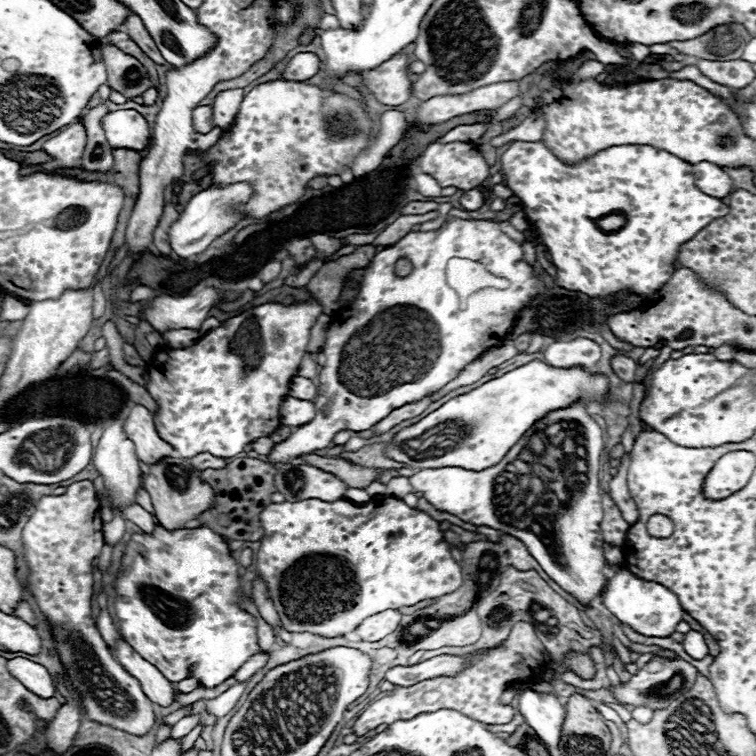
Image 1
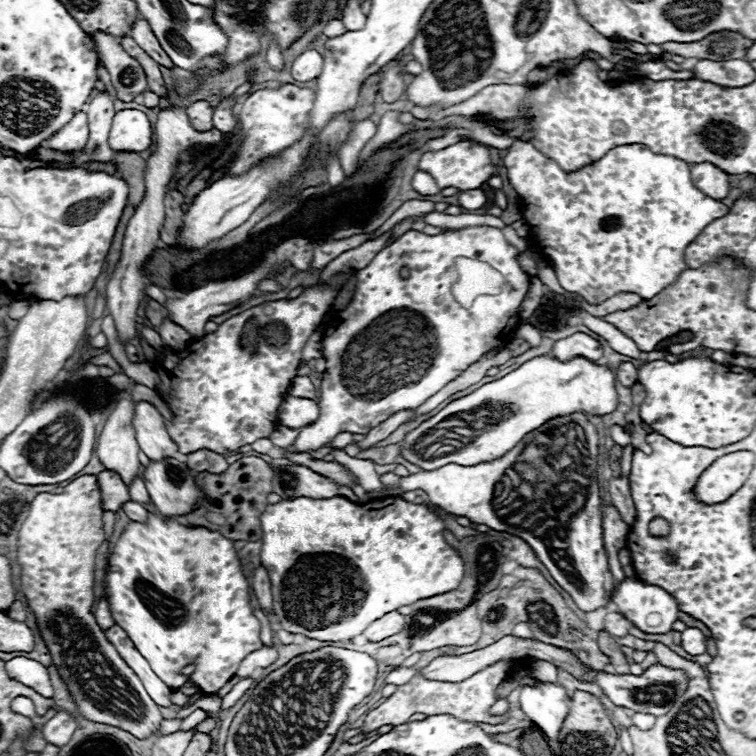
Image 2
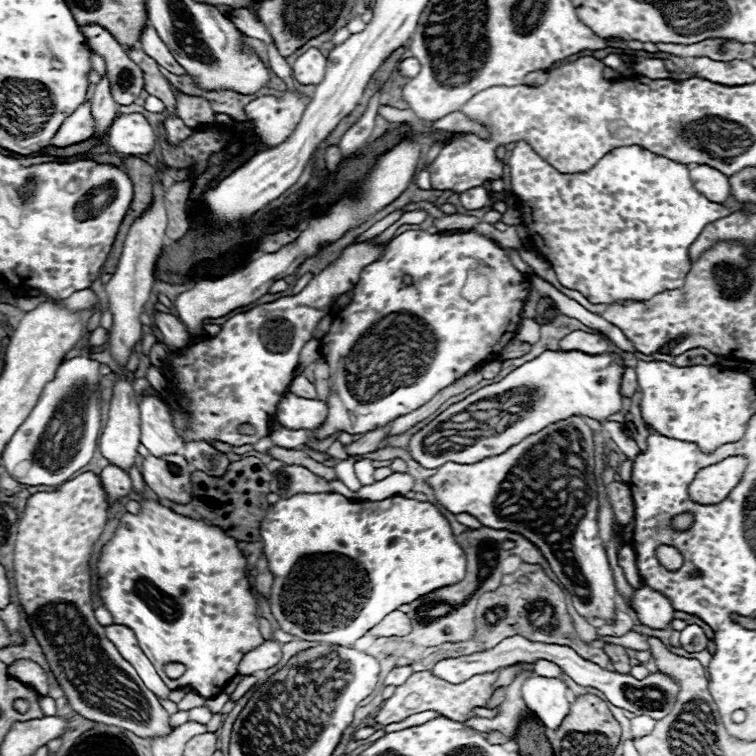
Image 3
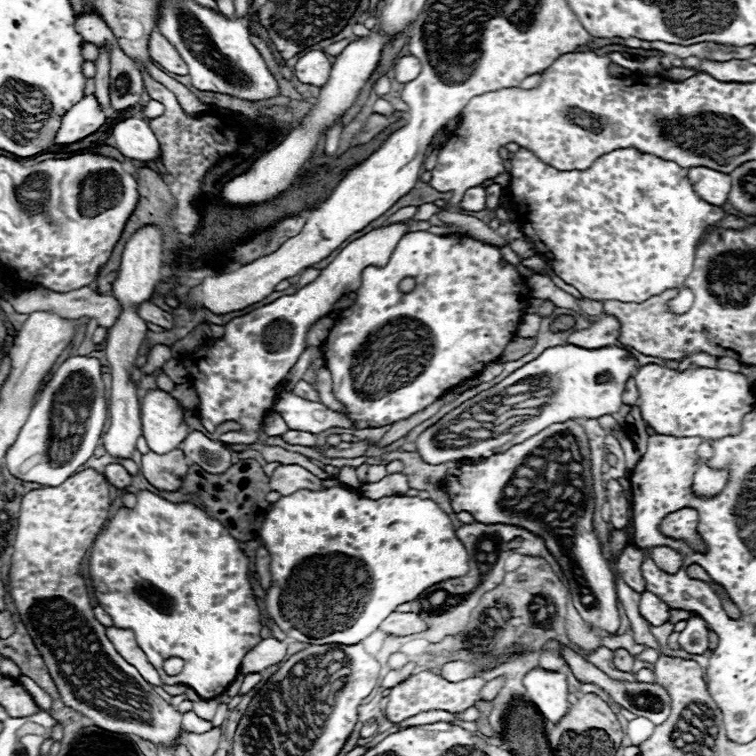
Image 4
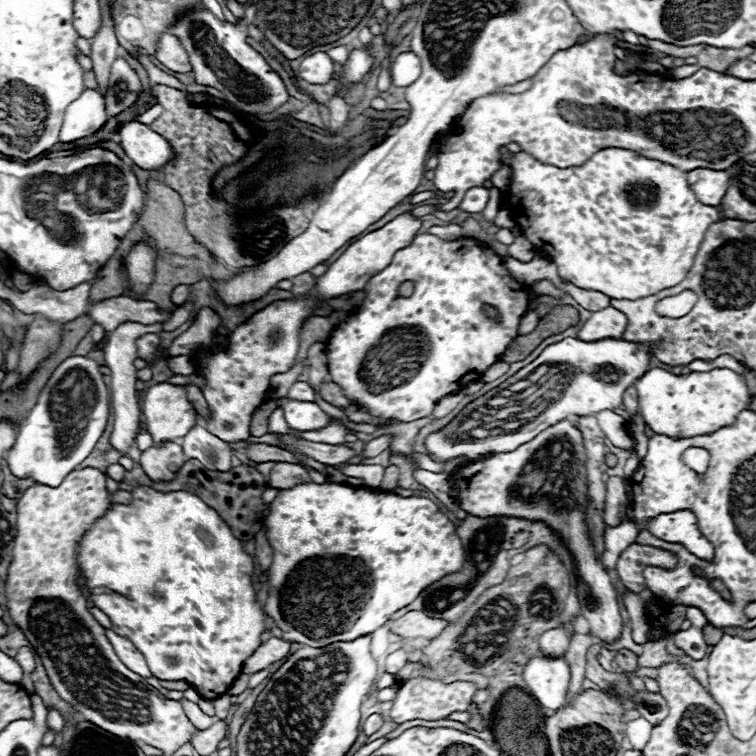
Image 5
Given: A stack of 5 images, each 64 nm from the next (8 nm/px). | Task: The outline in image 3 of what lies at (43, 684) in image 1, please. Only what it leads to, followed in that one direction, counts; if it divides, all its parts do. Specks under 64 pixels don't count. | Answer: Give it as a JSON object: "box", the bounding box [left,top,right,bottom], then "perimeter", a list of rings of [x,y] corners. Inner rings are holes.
{"box":[8,660,48,696],"perimeter":[[[16,660],[8,664],[8,674],[22,684],[34,686],[42,696],[48,696],[48,674],[32,660]]]}

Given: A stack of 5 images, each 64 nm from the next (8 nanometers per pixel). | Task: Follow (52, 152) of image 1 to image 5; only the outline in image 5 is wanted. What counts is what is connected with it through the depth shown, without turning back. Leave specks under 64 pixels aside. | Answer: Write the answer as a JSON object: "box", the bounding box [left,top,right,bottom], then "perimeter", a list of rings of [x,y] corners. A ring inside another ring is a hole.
{"box":[60,90,108,142],"perimeter":[[[84,90],[70,108],[64,112],[62,128],[60,128],[60,142],[74,142],[78,138],[86,138],[100,130],[108,120],[104,110],[104,98],[98,90]]]}

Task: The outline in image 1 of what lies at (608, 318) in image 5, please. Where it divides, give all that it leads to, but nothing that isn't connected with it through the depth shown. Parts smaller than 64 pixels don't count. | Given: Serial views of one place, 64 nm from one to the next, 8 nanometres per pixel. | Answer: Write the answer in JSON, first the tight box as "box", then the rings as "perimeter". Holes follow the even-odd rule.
{"box":[542,338,600,368],"perimeter":[[[586,338],[570,342],[554,342],[544,350],[542,362],[552,368],[592,368],[600,358],[600,346]]]}

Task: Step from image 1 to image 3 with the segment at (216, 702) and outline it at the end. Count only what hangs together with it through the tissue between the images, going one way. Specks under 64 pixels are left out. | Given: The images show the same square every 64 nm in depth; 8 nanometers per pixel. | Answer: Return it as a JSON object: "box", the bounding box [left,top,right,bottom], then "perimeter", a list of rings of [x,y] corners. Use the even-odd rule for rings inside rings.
{"box":[230,676,258,702],"perimeter":[[[244,676],[244,678],[240,680],[240,684],[236,686],[236,690],[230,694],[230,700],[232,700],[232,702],[240,700],[240,698],[242,698],[242,696],[244,696],[244,694],[246,694],[246,692],[256,684],[256,682],[258,682],[258,680],[256,680],[254,676]]]}

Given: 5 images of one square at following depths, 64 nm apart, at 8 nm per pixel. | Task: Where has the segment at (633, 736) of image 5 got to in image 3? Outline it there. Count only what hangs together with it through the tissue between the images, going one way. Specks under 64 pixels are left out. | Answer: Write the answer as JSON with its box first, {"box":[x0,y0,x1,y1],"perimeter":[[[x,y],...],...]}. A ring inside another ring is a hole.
{"box":[632,716,656,736],"perimeter":[[[634,716],[632,718],[632,734],[634,736],[644,736],[644,734],[650,734],[652,728],[654,728],[656,720],[650,718],[650,716]]]}

